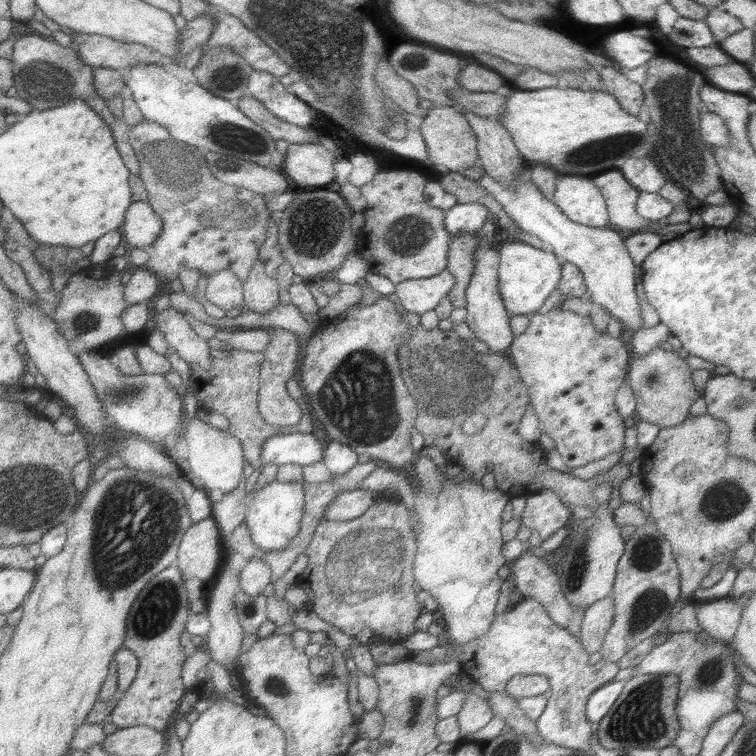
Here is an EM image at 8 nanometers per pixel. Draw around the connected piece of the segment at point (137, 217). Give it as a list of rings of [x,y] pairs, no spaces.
[[[133,200],[125,212],[125,224],[119,228],[127,248],[149,248],[161,234],[163,222],[153,214],[147,202]]]

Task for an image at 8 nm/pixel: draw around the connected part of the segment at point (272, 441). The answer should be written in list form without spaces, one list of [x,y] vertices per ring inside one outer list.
[[[287,432],[287,434],[273,434],[269,436],[259,454],[259,462],[263,468],[265,464],[299,464],[309,466],[323,460],[323,440],[315,440],[311,434],[301,432]]]

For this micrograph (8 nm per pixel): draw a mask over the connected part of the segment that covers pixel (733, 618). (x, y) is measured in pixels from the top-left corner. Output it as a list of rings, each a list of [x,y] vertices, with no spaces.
[[[727,596],[711,602],[691,602],[697,622],[709,638],[733,644],[735,632],[741,622],[741,612],[749,604],[747,596]]]

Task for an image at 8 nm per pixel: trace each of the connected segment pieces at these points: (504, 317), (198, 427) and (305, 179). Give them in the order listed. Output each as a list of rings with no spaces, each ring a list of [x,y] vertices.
[[[483,246],[475,250],[473,254],[473,272],[471,280],[465,288],[465,310],[467,310],[467,320],[465,324],[469,330],[475,334],[475,340],[481,340],[487,344],[487,350],[491,354],[505,354],[509,344],[513,342],[513,334],[509,330],[509,318],[511,314],[505,310],[501,294],[499,294],[499,250],[493,246]]]
[[[195,416],[185,424],[185,440],[187,440],[187,450],[189,450],[189,466],[191,474],[199,474],[203,488],[205,490],[221,490],[221,492],[231,492],[243,482],[243,448],[235,436],[231,436],[227,430],[217,430],[209,426],[207,422]]]
[[[289,144],[281,156],[281,172],[291,184],[299,186],[321,186],[333,184],[335,158],[321,144]]]

